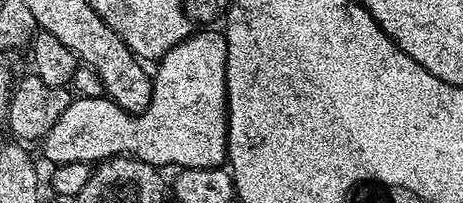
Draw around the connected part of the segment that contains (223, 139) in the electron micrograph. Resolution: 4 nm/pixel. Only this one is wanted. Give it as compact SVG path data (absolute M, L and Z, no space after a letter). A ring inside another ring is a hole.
M195 30L190 36L177 46L173 46L173 50L169 50L163 55L162 60L158 61L157 67L154 69L153 79L151 81L151 101L149 106L143 112L132 114L125 112L120 108L114 107L110 100L103 96L79 96L72 99L70 106L65 110L65 114L61 114L61 118L53 126L53 130L49 130L49 134L43 137L41 147L47 155L47 160L51 166L60 164L72 164L73 162L81 162L82 164L94 165L96 162L109 160L113 156L134 156L137 160L143 160L146 164L156 166L164 166L163 164L176 164L176 169L184 168L218 168L227 160L227 37L222 31L207 32L211 30Z

